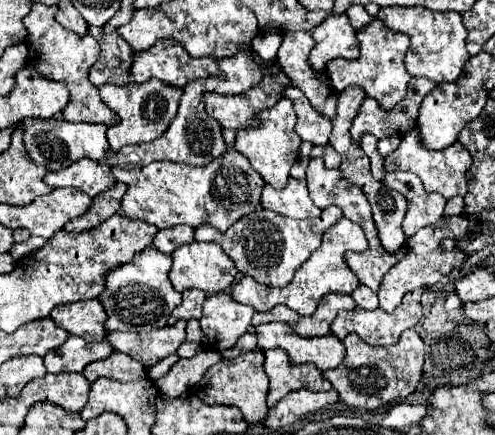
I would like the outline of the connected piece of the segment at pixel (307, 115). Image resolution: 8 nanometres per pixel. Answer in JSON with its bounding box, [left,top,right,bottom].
[285,87,331,145]

